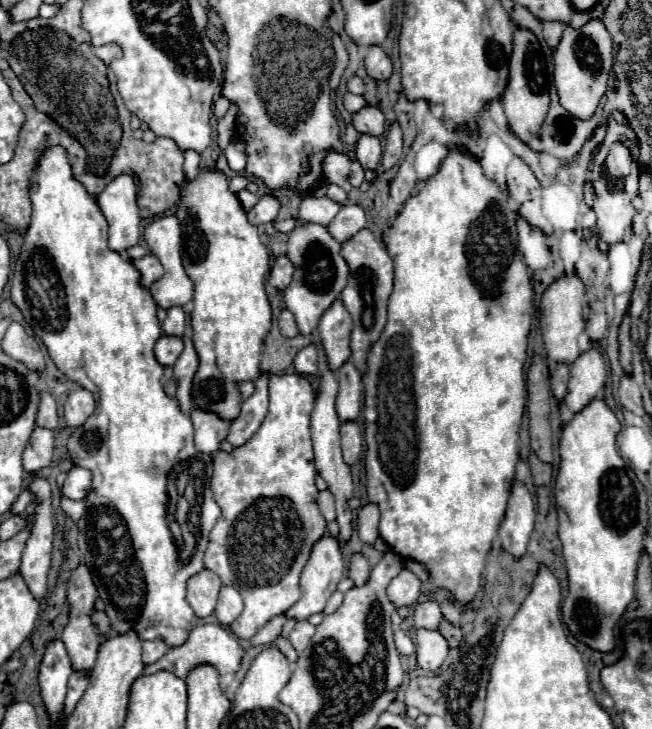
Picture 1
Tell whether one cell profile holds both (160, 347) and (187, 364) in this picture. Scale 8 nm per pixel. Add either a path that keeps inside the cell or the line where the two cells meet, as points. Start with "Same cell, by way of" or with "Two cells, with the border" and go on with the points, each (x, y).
Two cells, with the border (172, 367), (175, 365), (175, 362), (179, 359), (181, 352), (183, 352), (184, 344), (182, 337)

